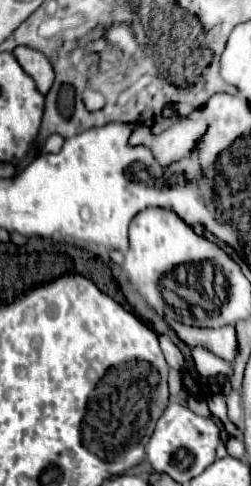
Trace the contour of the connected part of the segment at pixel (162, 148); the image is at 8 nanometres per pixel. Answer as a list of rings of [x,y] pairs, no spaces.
[[[166,105],[160,115],[170,117],[172,125],[160,133],[160,135],[152,135],[150,133],[150,125],[152,119],[144,117],[140,119],[144,123],[144,127],[136,129],[130,137],[130,145],[146,145],[152,149],[154,157],[158,159],[160,165],[168,165],[180,157],[186,157],[190,153],[190,149],[196,145],[196,141],[200,139],[200,135],[206,129],[206,121],[188,121],[178,109],[176,105]]]

